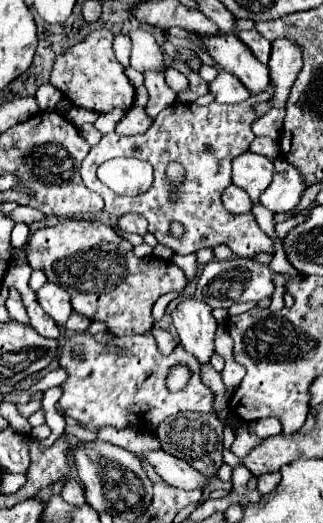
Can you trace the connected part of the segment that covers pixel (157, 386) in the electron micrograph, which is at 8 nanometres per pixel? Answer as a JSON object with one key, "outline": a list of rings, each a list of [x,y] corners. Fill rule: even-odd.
{"outline":[[[74,334],[64,342],[60,354],[60,366],[68,370],[68,380],[62,384],[64,394],[60,398],[60,406],[68,416],[72,416],[78,426],[98,434],[106,426],[114,426],[118,430],[126,428],[144,428],[154,434],[158,424],[166,420],[174,410],[198,410],[198,412],[214,412],[214,392],[200,378],[200,364],[190,356],[180,344],[170,356],[164,356],[158,350],[156,340],[152,336],[120,336],[112,340],[126,348],[126,356],[116,356],[102,352],[102,344],[94,342],[90,334]],[[82,344],[84,355],[74,357],[72,346]],[[176,362],[188,364],[192,370],[192,378],[184,390],[172,394],[164,388],[164,376],[168,368]]]}

